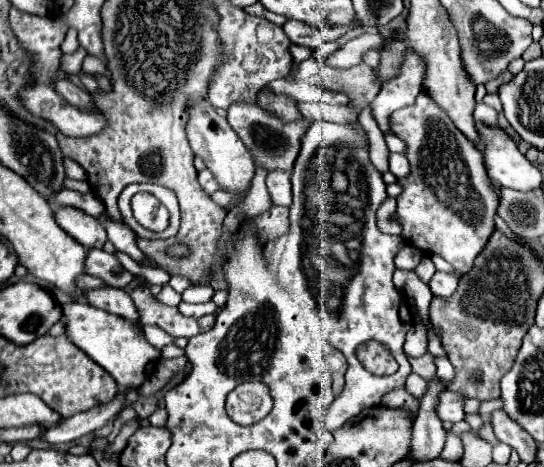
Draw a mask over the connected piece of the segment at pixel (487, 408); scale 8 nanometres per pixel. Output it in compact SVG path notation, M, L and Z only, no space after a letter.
M500 398L492 399L491 401L484 401L481 402L478 414L484 418L484 421L490 421L491 414L495 410L499 410L502 408L503 403Z

